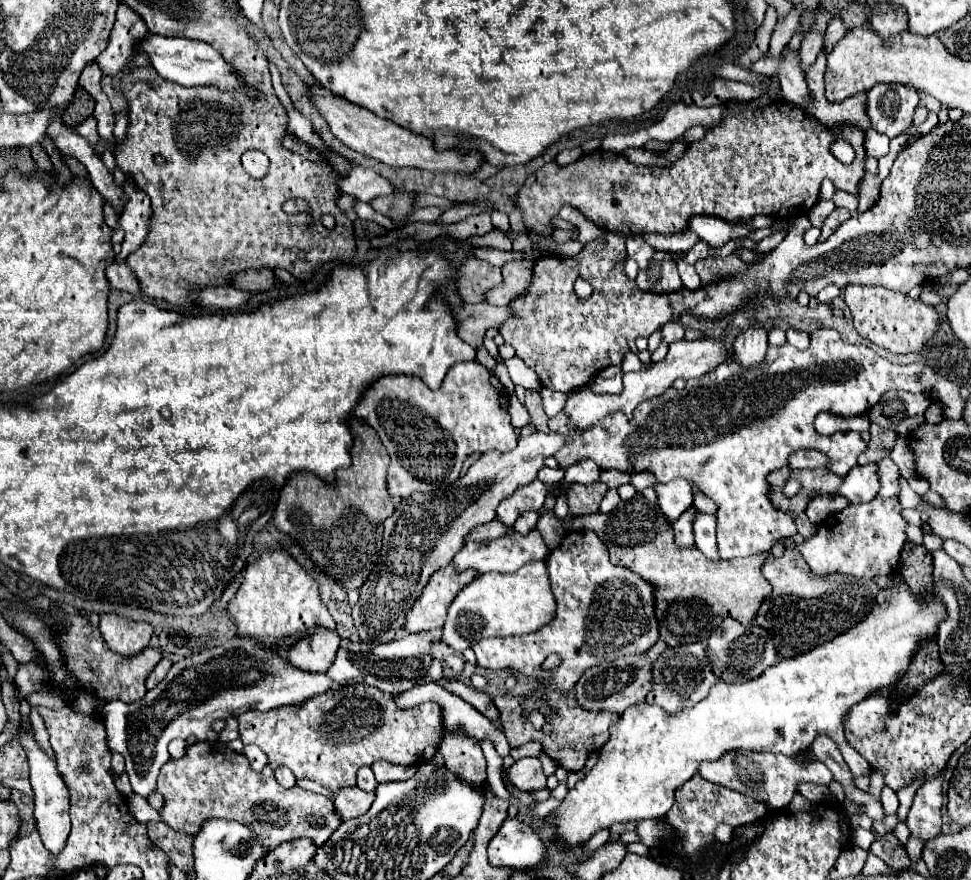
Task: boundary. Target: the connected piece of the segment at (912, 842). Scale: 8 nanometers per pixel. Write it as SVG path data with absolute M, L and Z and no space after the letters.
M910 836L910 838L908 838L908 842L906 842L906 852L910 852L912 862L916 862L916 860L920 858L922 848L924 848L924 842L922 842L920 838L916 838L916 836Z

